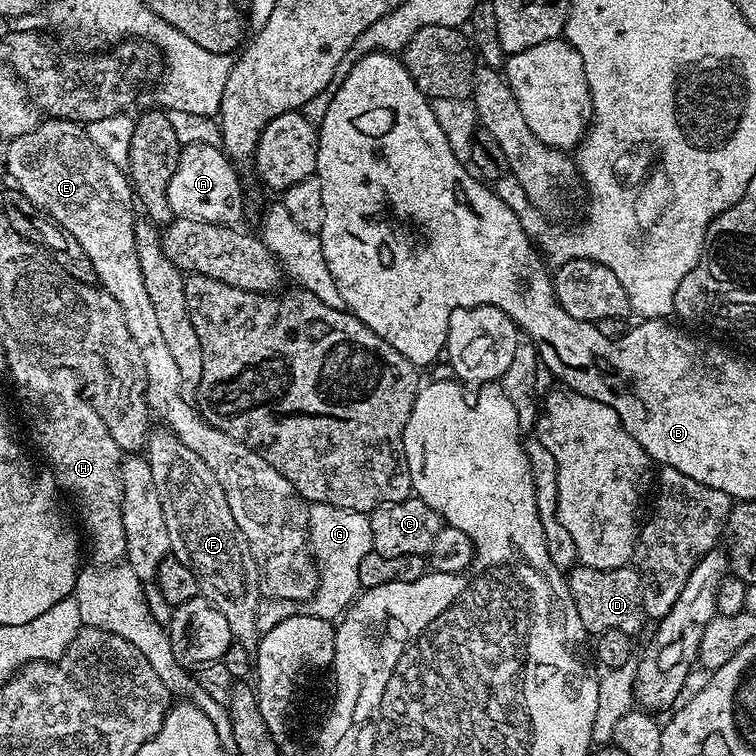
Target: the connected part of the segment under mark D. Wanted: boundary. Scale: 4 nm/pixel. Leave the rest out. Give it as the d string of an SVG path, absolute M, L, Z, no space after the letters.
M576 566L567 573L568 589L572 592L572 601L578 610L578 624L582 629L599 634L606 630L622 630L636 634L646 624L642 606L642 586L640 572L632 566L615 568L607 572L597 568Z

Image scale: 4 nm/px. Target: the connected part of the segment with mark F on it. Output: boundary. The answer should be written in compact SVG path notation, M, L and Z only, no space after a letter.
M160 426L149 435L146 445L146 459L150 466L150 474L154 474L154 487L158 489L158 502L162 502L162 514L166 517L166 530L170 534L171 555L178 558L198 578L200 595L218 609L230 622L233 641L240 641L249 650L255 649L258 643L255 614L262 599L260 571L254 562L254 554L250 554L250 546L238 530L238 522L234 522L234 514L230 514L230 502L226 502L226 494L214 478L214 470L194 454L187 446L182 446L180 439Z

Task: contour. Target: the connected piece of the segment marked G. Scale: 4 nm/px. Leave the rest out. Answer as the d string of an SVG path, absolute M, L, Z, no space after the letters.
M314 504L309 507L308 522L309 547L319 570L319 584L315 594L305 603L304 612L307 616L335 621L347 611L361 589L359 565L366 554L372 552L373 546L369 515L329 504Z

